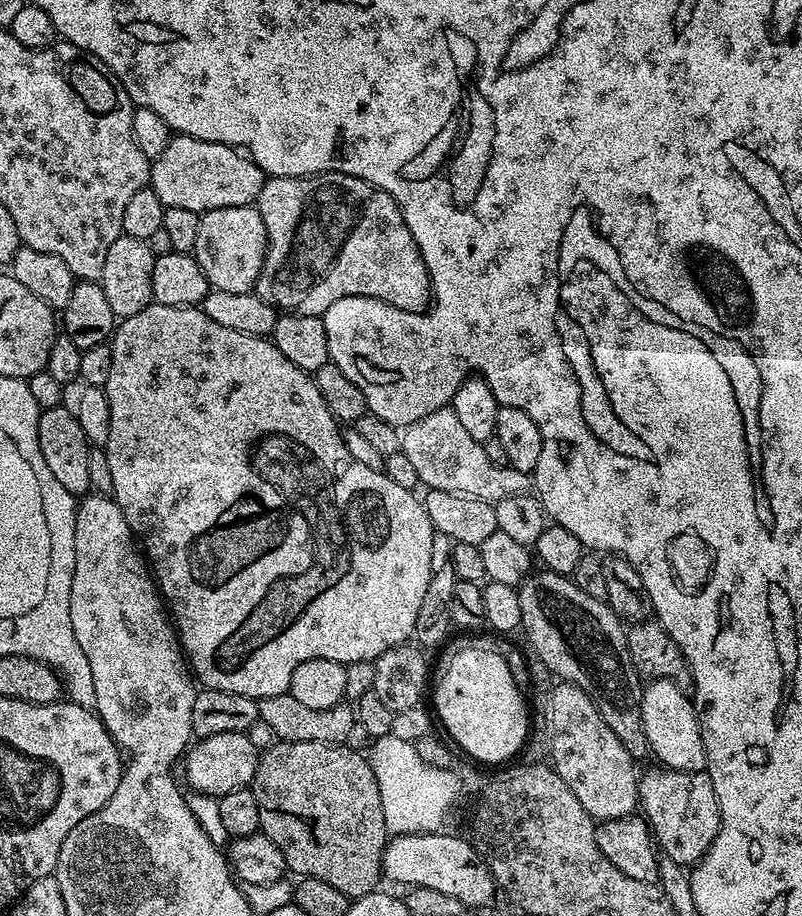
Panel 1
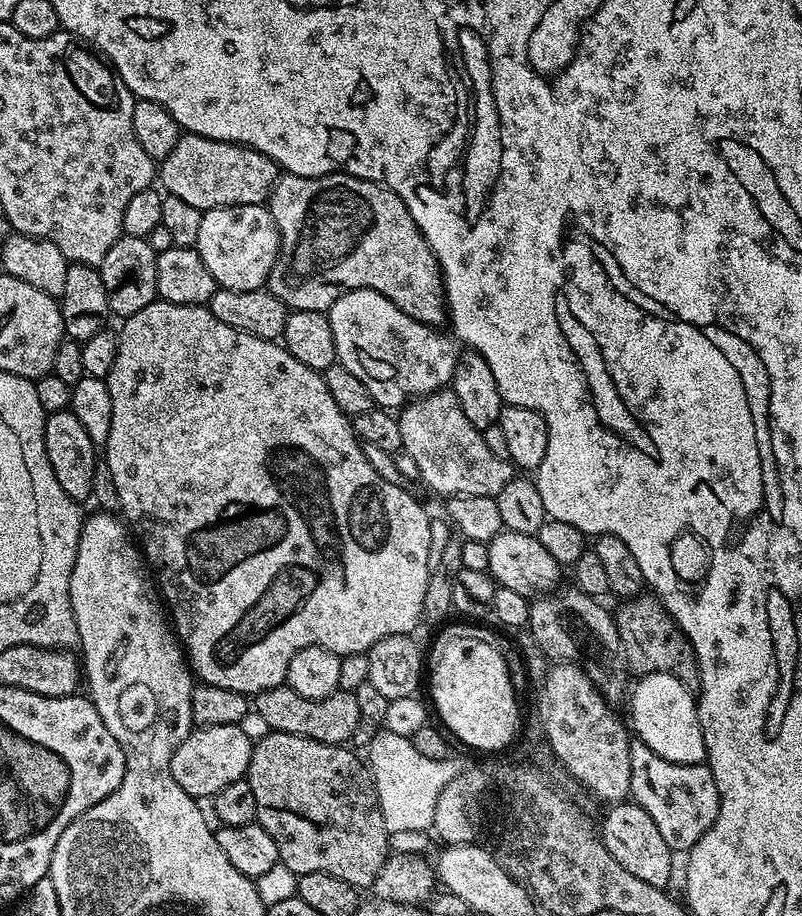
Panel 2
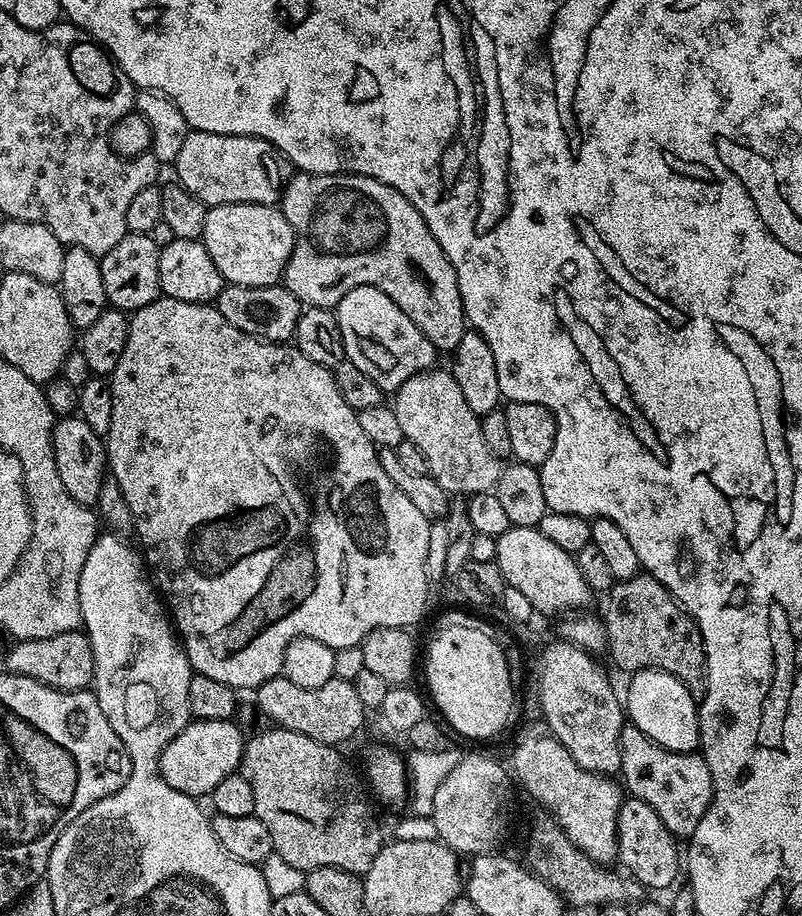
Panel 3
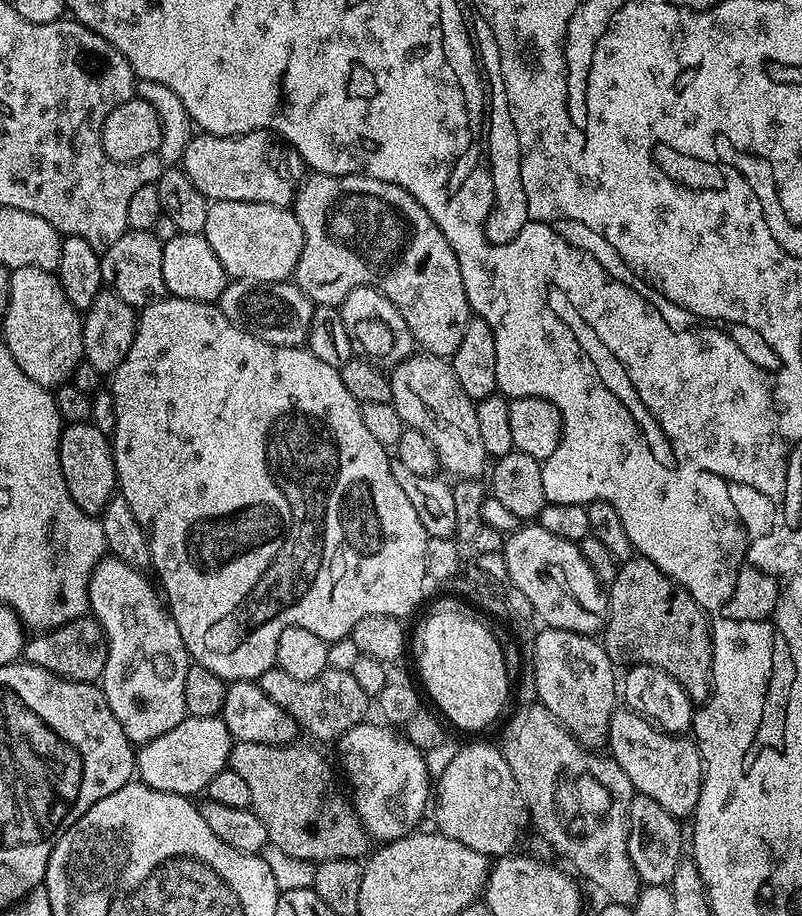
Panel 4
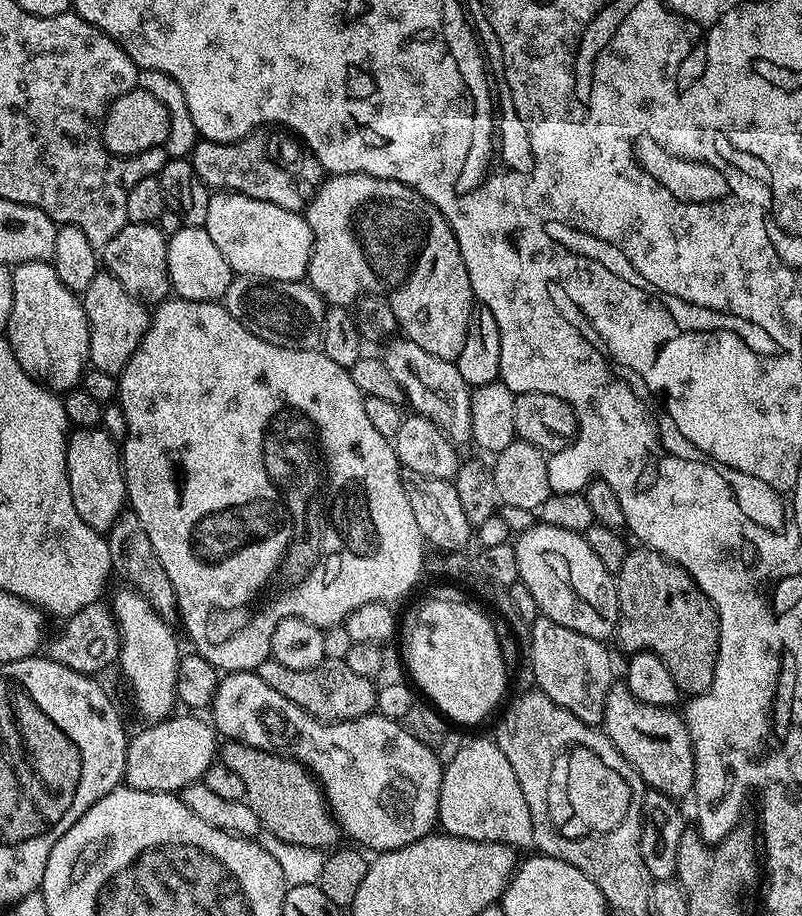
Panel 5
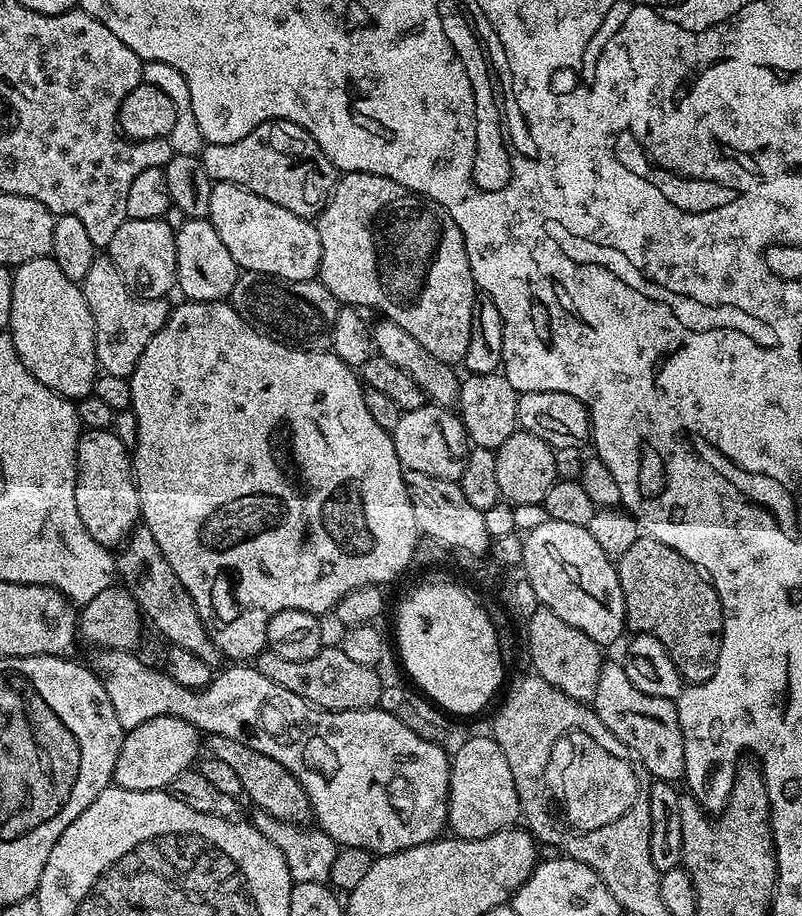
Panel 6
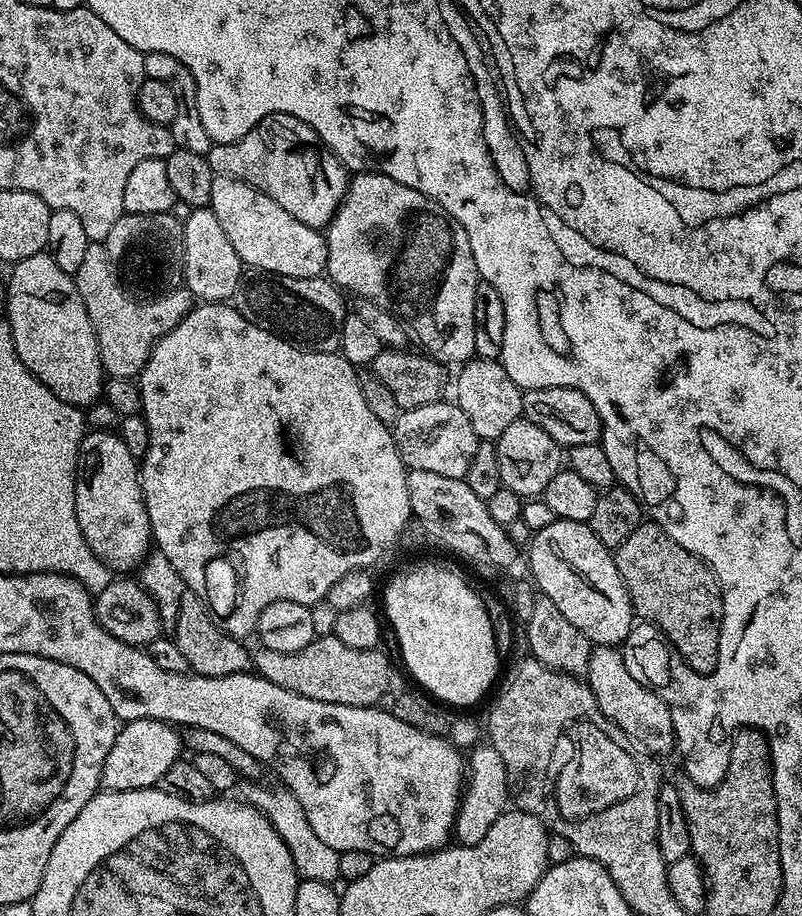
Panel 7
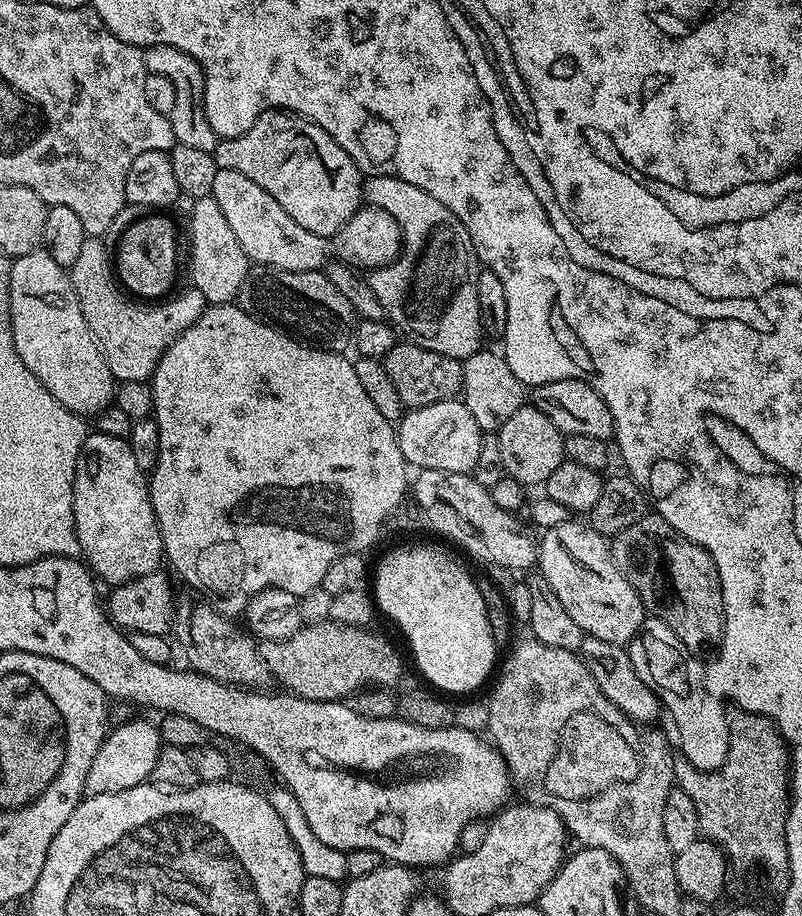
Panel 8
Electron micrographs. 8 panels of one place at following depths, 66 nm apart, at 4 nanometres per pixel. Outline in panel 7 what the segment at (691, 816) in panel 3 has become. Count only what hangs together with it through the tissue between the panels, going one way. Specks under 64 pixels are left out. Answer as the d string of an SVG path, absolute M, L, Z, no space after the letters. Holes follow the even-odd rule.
M602 644L593 647L586 673L586 683L594 694L602 714L610 718L625 734L653 757L661 758L676 747L676 731L672 721L672 711L656 693L642 686L629 673L619 647Z

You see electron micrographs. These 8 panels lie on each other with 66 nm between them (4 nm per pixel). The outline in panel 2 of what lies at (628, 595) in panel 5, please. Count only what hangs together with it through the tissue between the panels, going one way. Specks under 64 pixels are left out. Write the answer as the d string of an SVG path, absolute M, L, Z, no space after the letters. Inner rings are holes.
M641 594L623 601L620 609L615 609L616 629L622 642L624 660L629 673L665 672L682 682L682 686L693 694L700 690L700 667L691 642L674 622L674 618L664 609L663 604L652 594Z

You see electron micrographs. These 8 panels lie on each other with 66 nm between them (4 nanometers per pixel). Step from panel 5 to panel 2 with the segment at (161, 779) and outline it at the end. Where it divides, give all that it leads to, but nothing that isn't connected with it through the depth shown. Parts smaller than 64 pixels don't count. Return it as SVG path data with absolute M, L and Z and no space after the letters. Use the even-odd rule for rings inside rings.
M240 724L193 727L178 750L174 750L174 758L170 762L174 782L178 782L178 786L182 786L186 794L197 798L211 798L218 794L218 790L222 790L222 786L230 786L230 782L245 779L254 740L242 729Z

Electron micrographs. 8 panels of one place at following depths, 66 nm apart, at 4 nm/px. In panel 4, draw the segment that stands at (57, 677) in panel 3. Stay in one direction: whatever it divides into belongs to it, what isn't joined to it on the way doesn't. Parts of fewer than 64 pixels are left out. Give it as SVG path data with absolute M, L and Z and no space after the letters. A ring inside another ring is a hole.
M91 615L79 616L77 620L66 622L60 628L41 631L27 641L22 653L23 659L42 670L50 670L56 676L67 680L77 680L83 684L99 681L104 675L108 657L108 639L102 626Z

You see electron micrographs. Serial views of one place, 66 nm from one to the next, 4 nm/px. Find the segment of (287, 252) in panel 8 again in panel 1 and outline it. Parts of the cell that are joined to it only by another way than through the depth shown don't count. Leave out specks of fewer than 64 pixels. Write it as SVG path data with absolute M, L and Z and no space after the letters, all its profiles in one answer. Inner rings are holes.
M255 206L215 208L200 217L194 255L198 266L202 266L202 274L206 274L209 285L215 290L226 290L230 294L253 291L256 279L260 277L267 249L266 226Z

